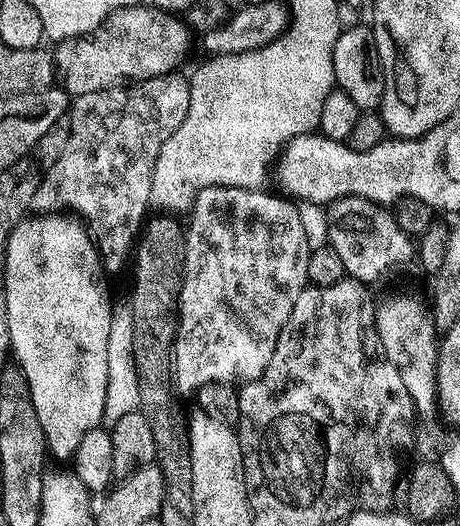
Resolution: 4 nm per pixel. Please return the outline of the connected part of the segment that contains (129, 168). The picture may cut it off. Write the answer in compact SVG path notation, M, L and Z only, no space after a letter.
M167 73L148 81L132 83L129 87L84 93L77 96L69 108L70 132L68 143L64 145L64 153L60 153L60 157L56 157L56 161L45 168L36 189L36 197L32 197L30 205L38 213L67 211L85 220L101 252L102 265L107 272L120 270L126 263L126 254L129 251L131 254L140 226L148 213L146 207L151 206L152 169L156 165L156 157L164 141L168 141L168 137L172 137L176 129L180 129L188 113L189 96L189 78L185 74L182 76L182 73Z

